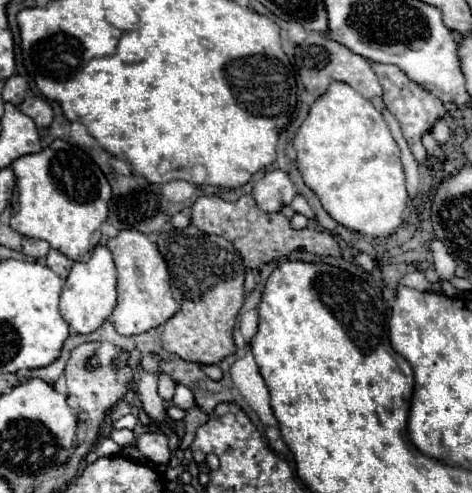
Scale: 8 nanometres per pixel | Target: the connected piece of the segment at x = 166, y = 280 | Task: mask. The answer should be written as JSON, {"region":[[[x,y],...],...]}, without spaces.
{"region":[[[136,229],[120,231],[116,237],[108,239],[106,247],[112,251],[118,271],[118,305],[110,317],[116,331],[130,337],[166,323],[180,309],[180,305],[172,297],[168,267],[160,257],[158,247]]]}

